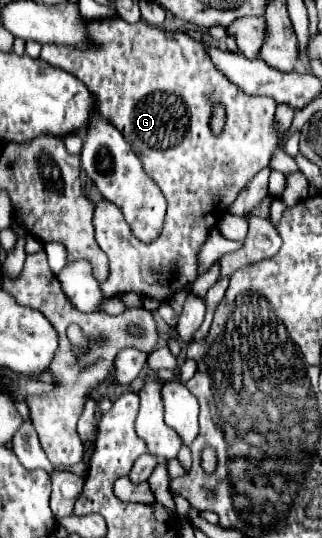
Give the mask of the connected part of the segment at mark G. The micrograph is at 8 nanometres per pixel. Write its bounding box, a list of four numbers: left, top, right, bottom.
[40,19,276,301]

